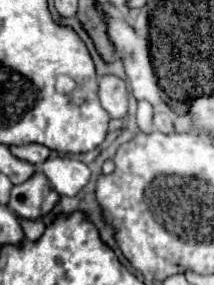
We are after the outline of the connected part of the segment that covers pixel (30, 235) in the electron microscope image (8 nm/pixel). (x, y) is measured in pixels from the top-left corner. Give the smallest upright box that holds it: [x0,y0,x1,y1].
[20,219,44,241]

